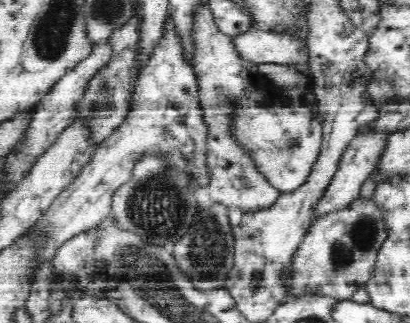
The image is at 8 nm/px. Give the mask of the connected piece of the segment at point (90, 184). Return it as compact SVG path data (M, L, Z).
M169 23L169 32L166 33L166 39L162 41L163 47L159 49L157 53L155 53L155 59L151 61L149 67L147 67L147 71L143 73L141 79L139 79L139 87L138 92L134 93L133 100L131 102L131 109L128 112L127 118L125 122L117 128L114 132L112 132L109 137L106 137L101 143L99 143L99 147L96 149L95 155L93 155L93 159L81 170L81 173L74 179L74 183L65 189L57 199L49 206L49 209L45 211L45 213L41 216L41 219L31 228L28 229L27 233L25 233L21 238L21 244L23 246L29 246L29 250L31 250L31 261L29 261L29 267L27 267L27 284L29 284L29 295L31 293L30 289L34 286L36 277L42 272L42 269L45 266L49 266L50 263L55 259L59 248L66 244L69 240L72 240L76 235L79 235L81 232L87 231L88 228L97 228L100 223L109 217L109 209L111 209L111 197L113 193L123 186L123 183L128 181L127 177L128 174L131 173L132 169L132 162L135 161L135 157L143 151L143 149L151 149L152 146L158 146L158 149L165 149L169 150L170 152L170 160L178 165L179 169L185 169L189 173L192 174L192 177L195 183L199 187L208 187L211 184L212 175L210 172L210 165L208 164L209 161L209 149L208 149L208 131L209 128L206 124L204 124L204 117L203 117L203 110L202 105L200 104L200 97L198 96L198 80L197 80L197 71L192 67L188 67L188 65L184 64L184 58L181 57L180 54L180 43L179 38L175 36L175 32L173 32L173 24Z

